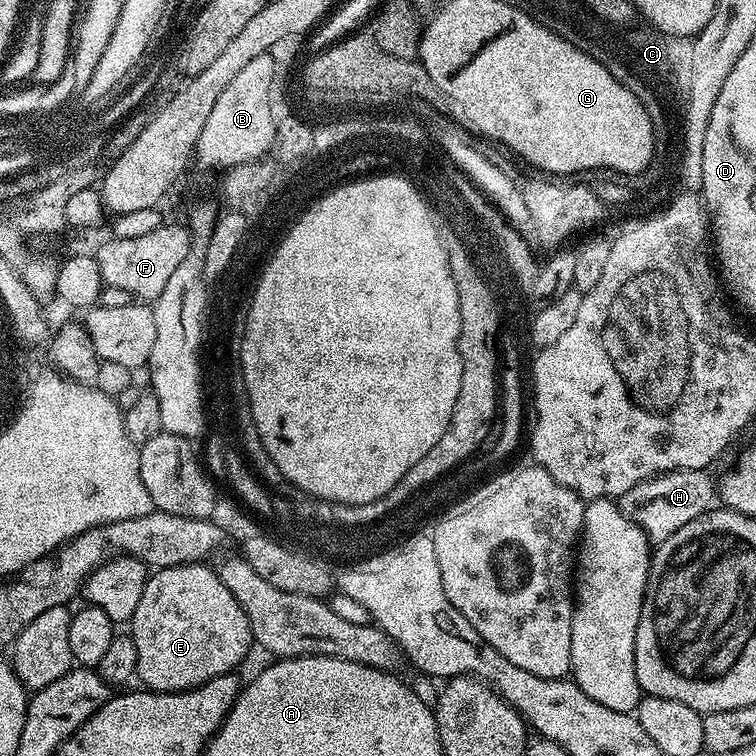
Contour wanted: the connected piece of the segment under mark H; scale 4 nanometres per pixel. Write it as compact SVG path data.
M699 468L652 476L618 497L620 509L648 535L653 545L661 544L674 530L682 530L686 522L694 522L694 518L712 511L718 500L718 484L708 475L705 469Z

